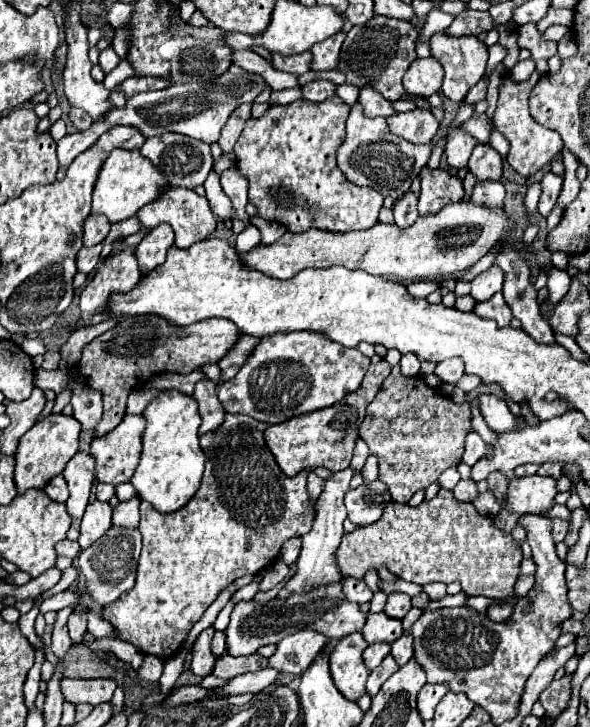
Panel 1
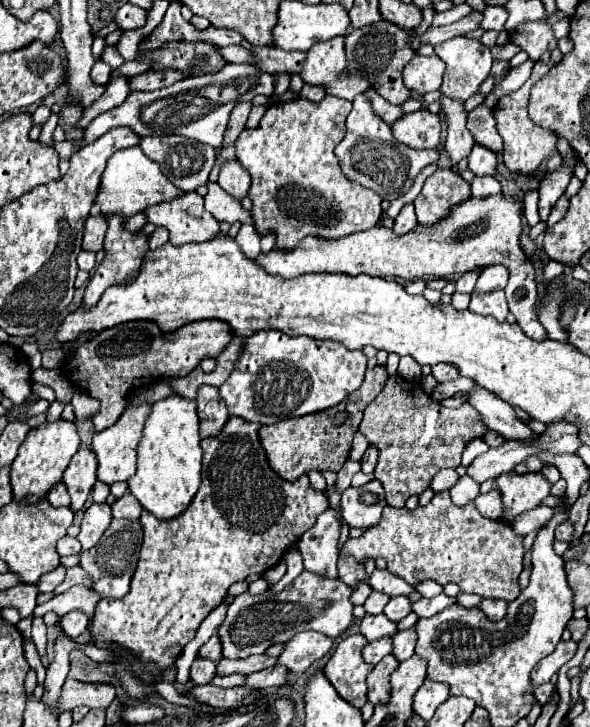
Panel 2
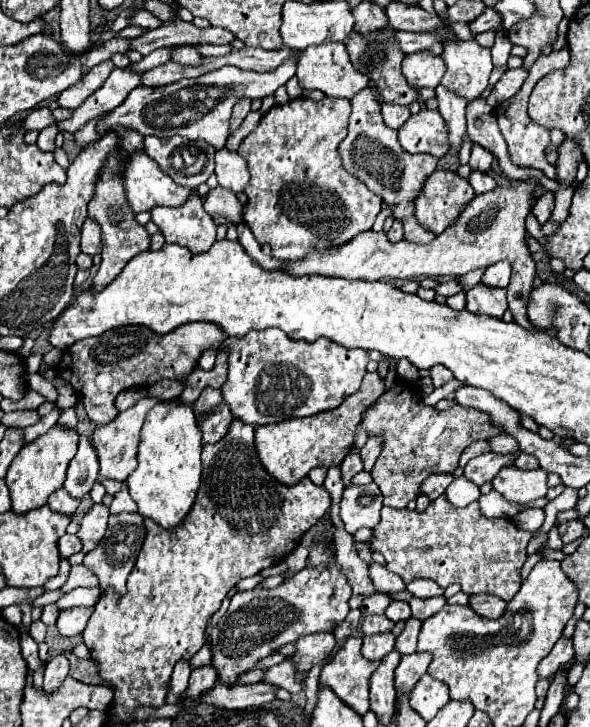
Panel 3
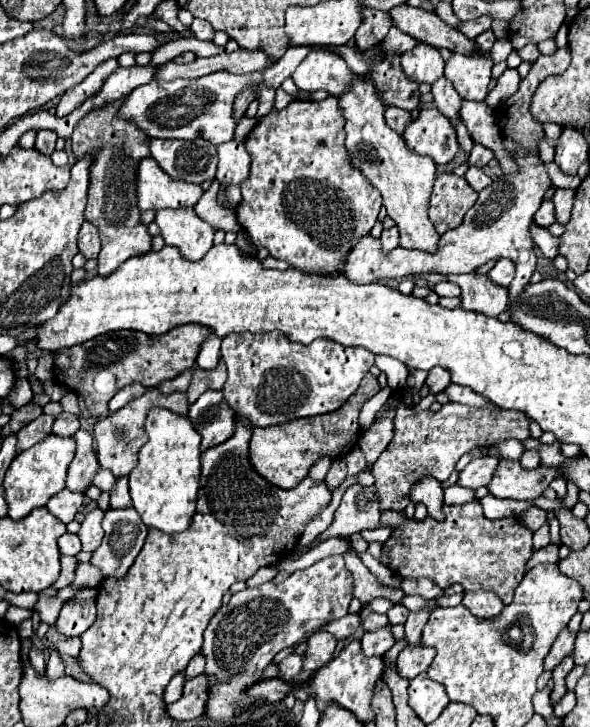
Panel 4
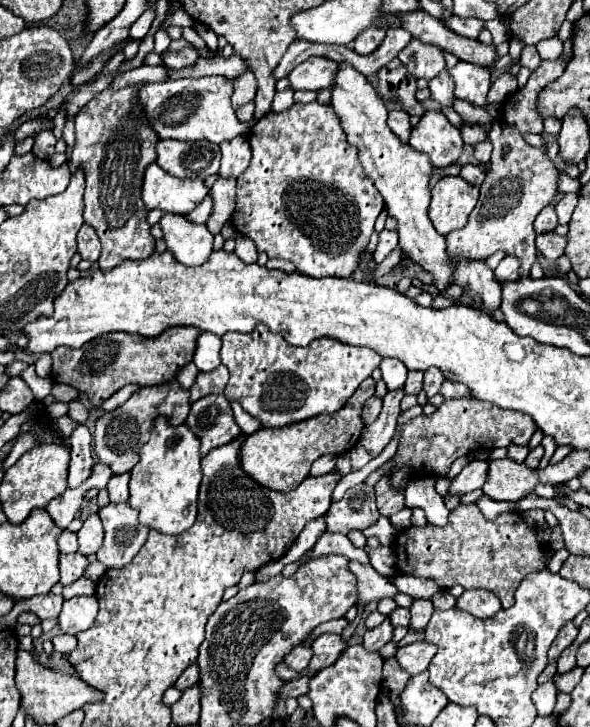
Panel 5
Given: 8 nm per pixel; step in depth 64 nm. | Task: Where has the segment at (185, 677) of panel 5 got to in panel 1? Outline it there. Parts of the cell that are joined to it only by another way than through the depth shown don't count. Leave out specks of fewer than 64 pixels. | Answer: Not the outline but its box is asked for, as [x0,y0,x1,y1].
[212,632,226,658]

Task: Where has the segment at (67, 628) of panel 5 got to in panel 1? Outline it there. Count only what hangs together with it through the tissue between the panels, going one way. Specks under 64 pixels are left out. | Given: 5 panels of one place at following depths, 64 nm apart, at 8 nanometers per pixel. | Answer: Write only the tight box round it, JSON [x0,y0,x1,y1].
[68,612,86,644]

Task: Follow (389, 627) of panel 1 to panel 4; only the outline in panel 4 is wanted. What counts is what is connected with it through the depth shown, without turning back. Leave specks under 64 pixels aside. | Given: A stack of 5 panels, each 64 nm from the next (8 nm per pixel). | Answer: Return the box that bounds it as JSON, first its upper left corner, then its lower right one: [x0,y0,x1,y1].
[362,613,388,630]

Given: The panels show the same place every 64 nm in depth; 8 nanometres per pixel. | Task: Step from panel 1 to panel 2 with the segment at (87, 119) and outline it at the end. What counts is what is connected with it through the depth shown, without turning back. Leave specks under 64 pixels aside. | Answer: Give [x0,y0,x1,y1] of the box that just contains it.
[51,104,83,126]

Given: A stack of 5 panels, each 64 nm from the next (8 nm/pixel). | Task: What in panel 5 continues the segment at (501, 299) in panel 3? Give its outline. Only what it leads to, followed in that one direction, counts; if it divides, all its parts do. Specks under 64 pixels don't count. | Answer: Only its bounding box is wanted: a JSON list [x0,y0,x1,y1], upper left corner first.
[456,260,500,312]

